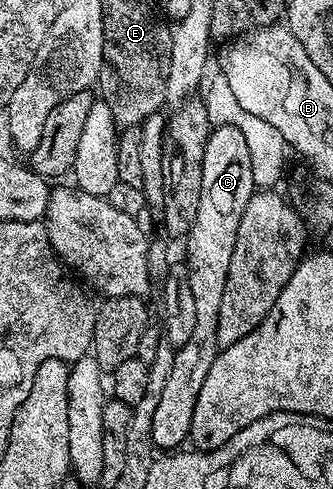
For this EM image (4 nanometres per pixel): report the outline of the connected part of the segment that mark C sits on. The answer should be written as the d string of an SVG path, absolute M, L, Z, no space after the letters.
M229 124L213 127L208 133L206 154L202 158L202 194L198 198L198 218L194 218L194 226L188 231L188 256L186 263L190 290L194 294L195 325L194 334L190 334L190 342L175 349L174 366L170 366L170 374L166 378L166 386L162 386L162 398L158 398L158 406L154 410L152 423L152 443L160 450L176 450L180 444L189 439L190 422L194 418L194 405L198 403L198 393L202 391L202 382L206 382L206 374L210 374L210 366L214 366L216 353L220 351L218 342L218 308L222 303L222 292L226 285L226 274L229 273L230 258L233 257L234 244L238 239L238 226L242 212L246 208L252 194L257 191L250 162L250 146L246 146L246 138L242 138L242 130Z

